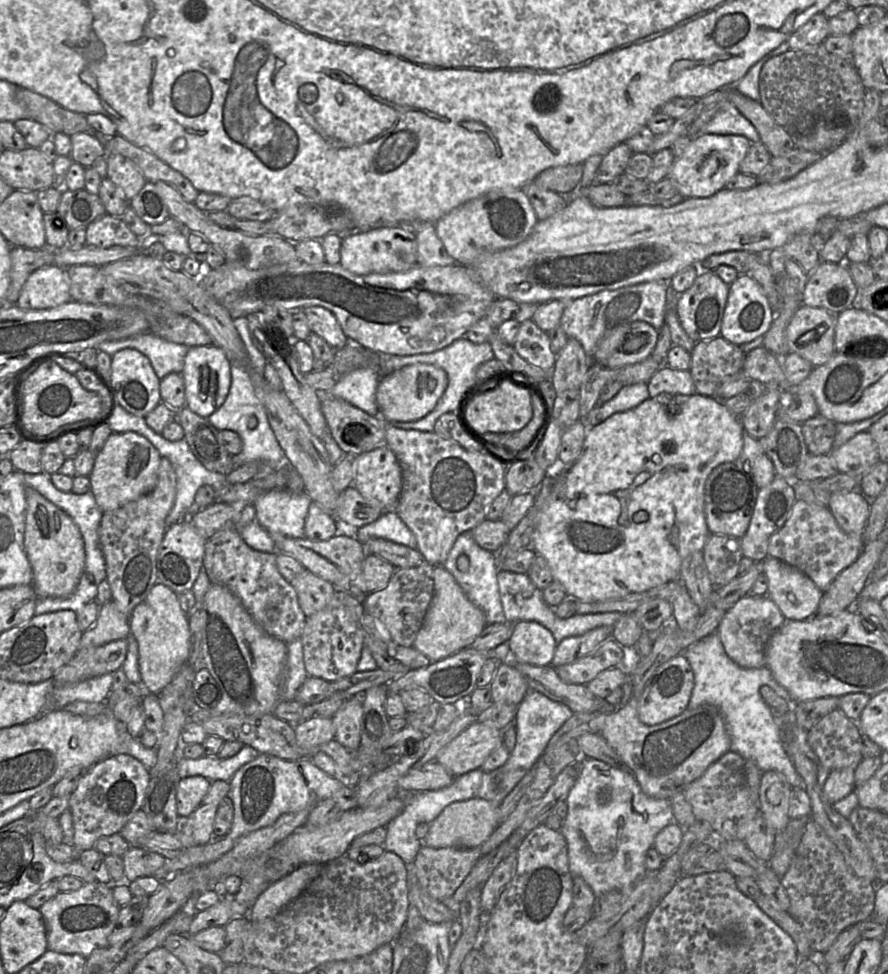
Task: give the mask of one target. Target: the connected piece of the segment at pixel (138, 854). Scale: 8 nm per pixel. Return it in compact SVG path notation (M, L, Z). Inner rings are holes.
M129 847L121 858L127 883L140 877L155 876L165 862L162 855L139 847Z

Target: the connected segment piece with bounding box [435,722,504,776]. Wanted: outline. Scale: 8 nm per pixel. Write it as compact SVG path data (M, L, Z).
M476 722L441 749L435 761L452 775L461 776L480 769L489 755L501 745L504 745L503 730Z

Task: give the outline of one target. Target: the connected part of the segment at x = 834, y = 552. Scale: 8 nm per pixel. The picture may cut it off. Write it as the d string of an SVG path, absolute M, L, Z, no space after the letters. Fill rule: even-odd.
M797 499L785 524L771 535L767 553L801 570L825 592L834 579L857 560L864 546L862 535L845 533L828 507Z

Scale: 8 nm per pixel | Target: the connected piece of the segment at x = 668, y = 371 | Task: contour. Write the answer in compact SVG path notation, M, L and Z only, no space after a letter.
M663 366L650 378L647 388L651 398L664 392L683 395L696 393L689 370L672 369L668 366Z

